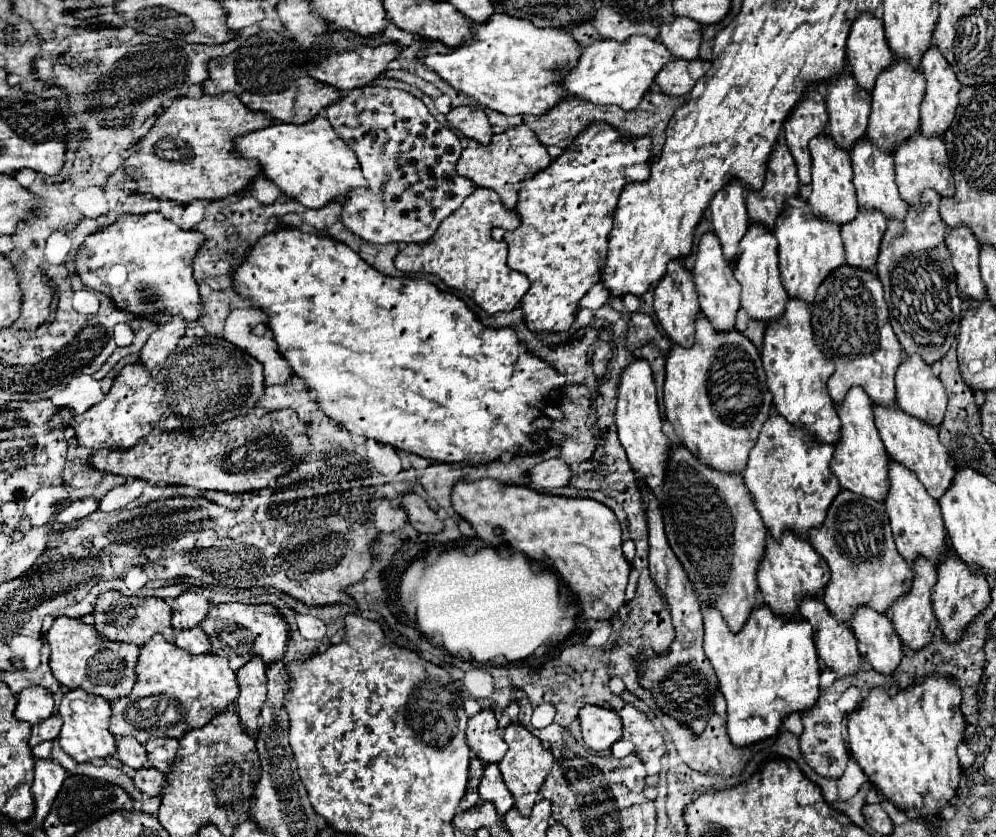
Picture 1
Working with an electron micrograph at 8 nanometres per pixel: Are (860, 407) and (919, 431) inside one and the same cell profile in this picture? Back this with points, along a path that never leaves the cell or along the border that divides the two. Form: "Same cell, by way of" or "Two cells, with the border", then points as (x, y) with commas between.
Two cells, with the border (872, 405), (875, 424), (877, 430), (879, 431), (881, 440), (885, 445), (890, 461)

